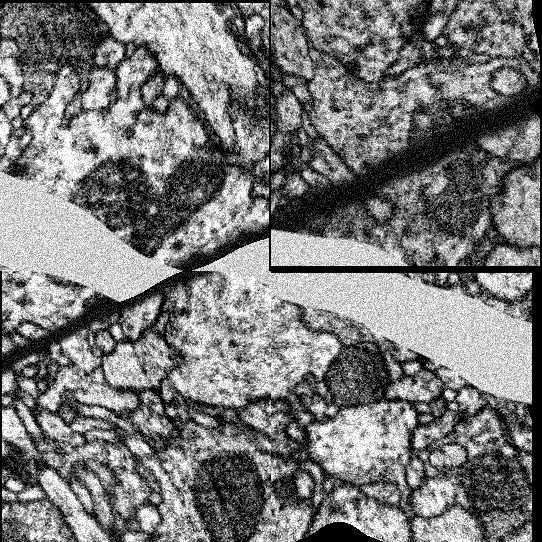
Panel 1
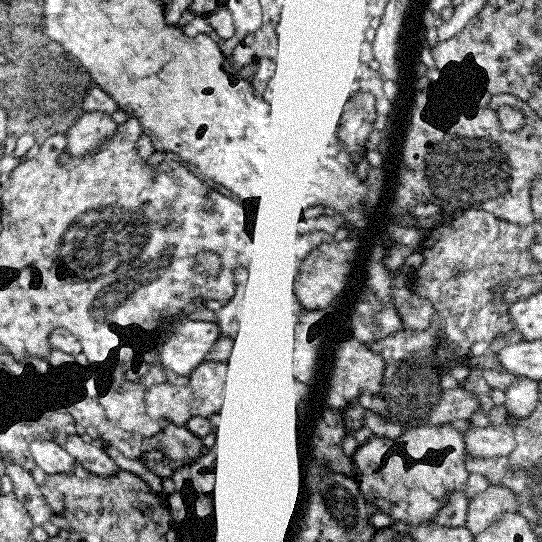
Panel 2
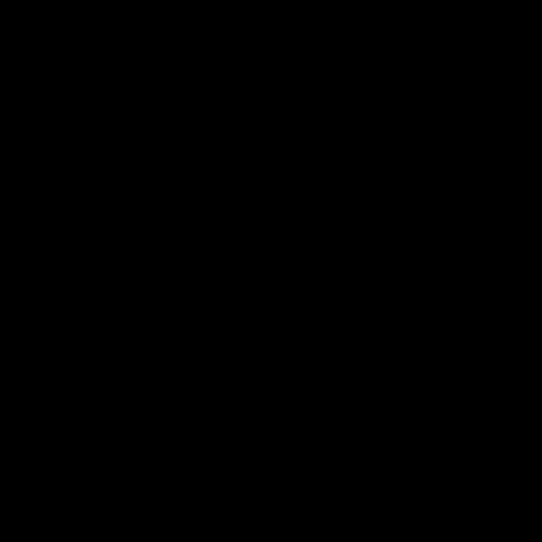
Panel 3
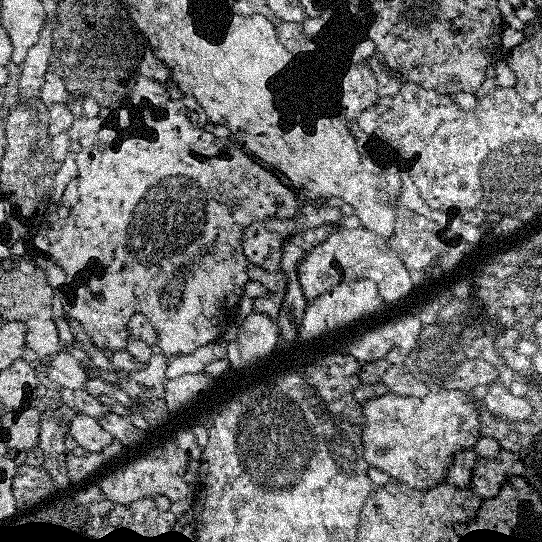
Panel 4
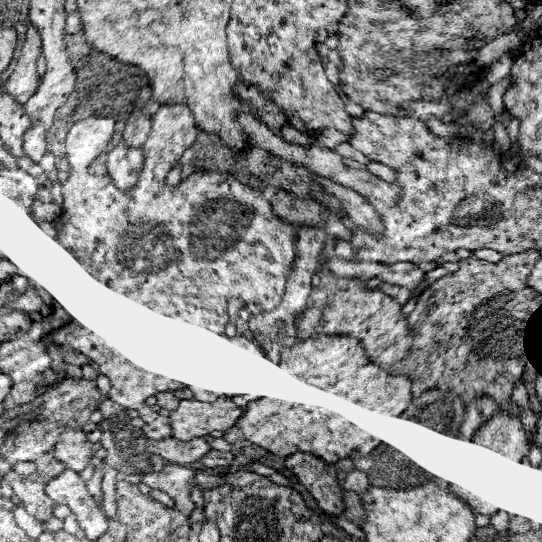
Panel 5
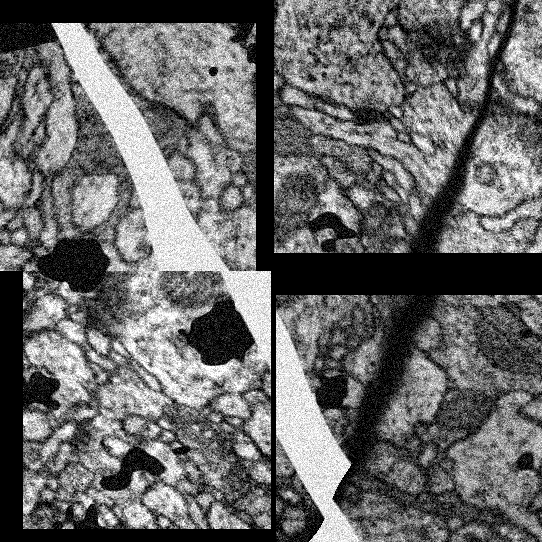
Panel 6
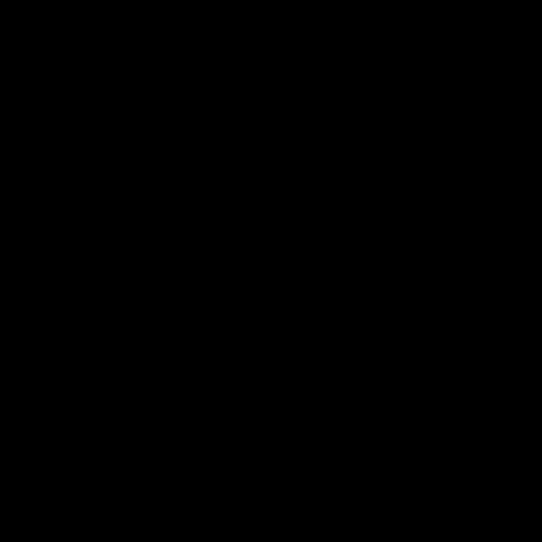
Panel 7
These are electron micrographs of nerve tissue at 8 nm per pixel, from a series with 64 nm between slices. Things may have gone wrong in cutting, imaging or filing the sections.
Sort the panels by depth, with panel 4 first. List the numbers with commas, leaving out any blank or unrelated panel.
4, 2, 1, 5, 6

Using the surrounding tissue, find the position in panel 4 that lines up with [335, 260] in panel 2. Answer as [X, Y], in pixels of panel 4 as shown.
[346, 248]

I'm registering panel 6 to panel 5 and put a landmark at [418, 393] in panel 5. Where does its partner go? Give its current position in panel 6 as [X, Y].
[451, 382]

